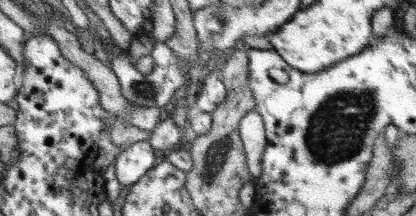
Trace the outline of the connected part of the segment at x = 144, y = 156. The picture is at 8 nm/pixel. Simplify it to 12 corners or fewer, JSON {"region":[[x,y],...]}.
{"region":[[151,140],[123,148],[116,174],[127,193],[157,166]]}

